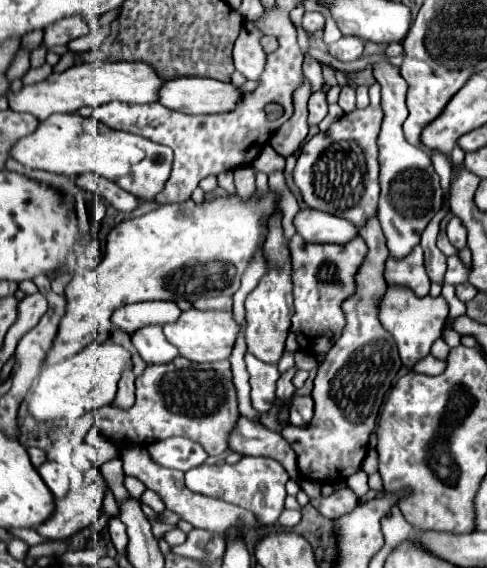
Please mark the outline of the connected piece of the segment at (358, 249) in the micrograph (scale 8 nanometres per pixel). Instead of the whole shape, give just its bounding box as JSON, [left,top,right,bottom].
[290,234,366,356]

